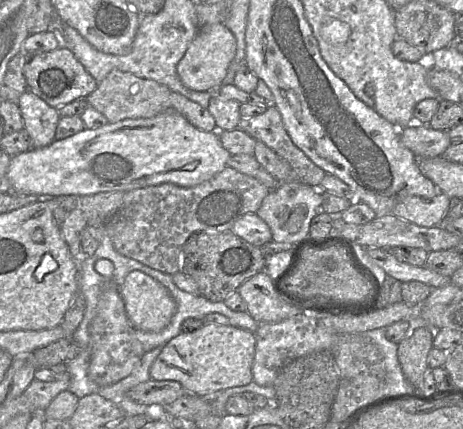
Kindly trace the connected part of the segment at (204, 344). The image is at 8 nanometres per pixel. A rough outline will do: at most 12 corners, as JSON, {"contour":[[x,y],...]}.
{"contour":[[204,323],[171,339],[153,380],[214,396],[253,381],[256,334]]}

